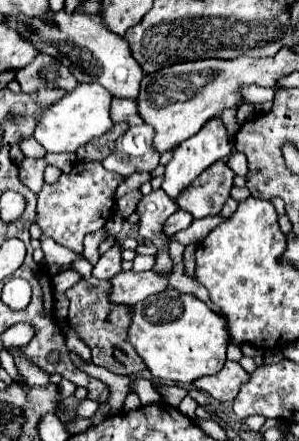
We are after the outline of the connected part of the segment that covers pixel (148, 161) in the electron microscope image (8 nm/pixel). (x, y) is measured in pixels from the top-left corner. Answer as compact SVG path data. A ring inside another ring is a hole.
M149 124L133 126L117 140L117 148L103 160L109 172L131 176L137 172L153 172L159 166L159 152L153 146L155 130Z

